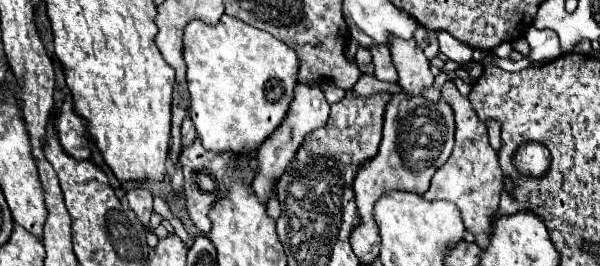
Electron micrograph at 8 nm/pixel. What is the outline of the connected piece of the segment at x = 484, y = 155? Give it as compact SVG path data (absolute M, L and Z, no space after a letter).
M448 80L440 92L442 92L444 100L452 106L454 116L456 116L456 146L454 146L450 160L440 170L436 170L436 174L432 178L432 186L424 194L424 198L454 202L462 214L466 230L472 232L476 238L476 244L480 248L484 248L484 246L488 246L490 222L492 222L494 214L498 212L498 202L500 202L500 192L502 192L504 176L498 166L498 154L488 144L484 122L480 122L470 100L456 90L454 82Z

